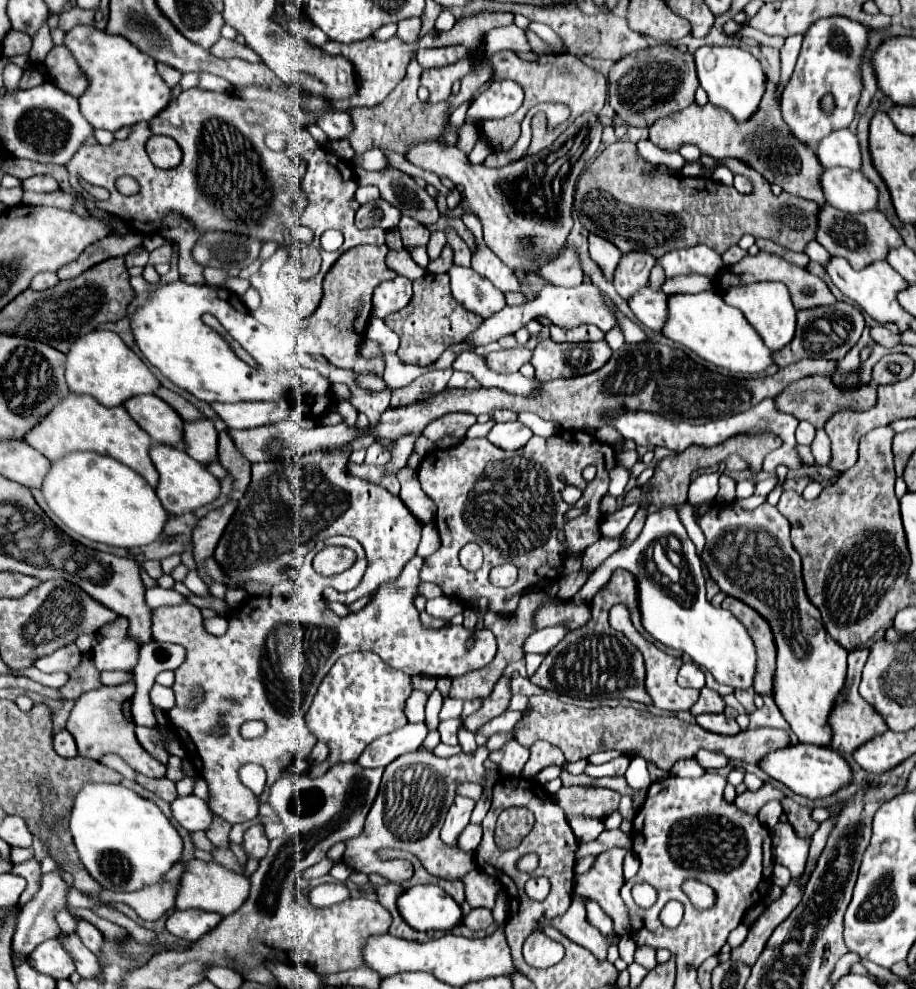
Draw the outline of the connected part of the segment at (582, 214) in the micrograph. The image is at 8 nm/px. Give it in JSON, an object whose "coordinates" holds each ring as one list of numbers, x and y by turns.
{"coordinates":[[618,141,610,147,606,147,582,173,578,181,578,189,574,195,574,207,576,215,582,223,582,227,594,235,600,235,604,239,610,239,622,253,630,251,646,251,654,257,662,257,672,249,682,249,698,243,706,243,708,247,716,249,718,253,728,251,732,245,740,241,742,235,750,233,754,237,770,239,790,251,804,251,806,243,814,239,814,227,816,227,816,213,818,205,814,205,808,199,794,197,790,193,774,195,770,191,770,183,754,173,748,171,748,177,754,183,752,195,740,195,734,187,720,185,716,181,710,181,706,177,684,177,684,175,664,175,664,173,652,173,656,169,654,163,644,161,636,145,630,141]]}

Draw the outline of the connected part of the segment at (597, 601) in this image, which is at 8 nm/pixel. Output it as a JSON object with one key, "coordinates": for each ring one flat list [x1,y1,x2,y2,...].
{"coordinates":[[616,569,612,573,612,577,608,579,608,583,594,595,592,599,592,621,586,627,580,627,578,631,570,631,542,661,542,665,538,667,538,671,530,677,530,681,542,689,548,691,556,691,560,695,568,695,574,699,630,699,630,701,638,701,638,703,646,703,650,705,650,695,646,695,644,689,644,663,642,663,642,655,636,647,632,647,632,643,628,643,628,639,622,633,616,633,610,629,608,625,608,611,612,605,622,603,628,607,628,611,636,613,638,611,638,589,634,587,634,577,628,571]]}

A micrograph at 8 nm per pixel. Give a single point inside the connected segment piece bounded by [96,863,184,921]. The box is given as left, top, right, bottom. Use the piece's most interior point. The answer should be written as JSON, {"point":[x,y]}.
{"point":[150,903]}

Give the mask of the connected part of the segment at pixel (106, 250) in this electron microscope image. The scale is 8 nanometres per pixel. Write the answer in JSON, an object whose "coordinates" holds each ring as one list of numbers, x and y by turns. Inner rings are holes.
{"coordinates":[[126,233,126,235,114,235,114,237,100,239,98,243,86,247,84,253,76,261,60,267,56,271,56,275,60,281,74,279,80,273,84,273,86,269,90,269,92,265,102,263,102,261,112,259,112,257,122,257,140,245,142,245,142,235,138,235,138,233]]}

